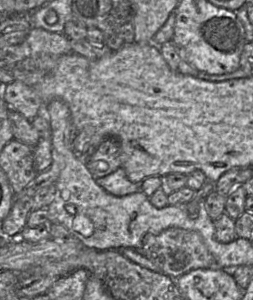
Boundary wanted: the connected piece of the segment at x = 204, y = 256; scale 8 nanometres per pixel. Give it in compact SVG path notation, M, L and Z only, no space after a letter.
M172 227L155 236L146 234L141 247L136 250L157 265L164 275L174 280L195 269L220 269L201 235L192 230Z

